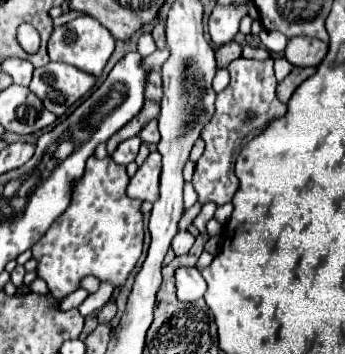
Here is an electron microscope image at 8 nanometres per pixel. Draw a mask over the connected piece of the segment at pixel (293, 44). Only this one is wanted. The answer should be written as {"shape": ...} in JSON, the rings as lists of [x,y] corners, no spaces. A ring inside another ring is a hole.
{"shape":[[[291,38],[285,48],[285,58],[293,66],[319,66],[319,62],[327,54],[327,44],[317,38]]]}

